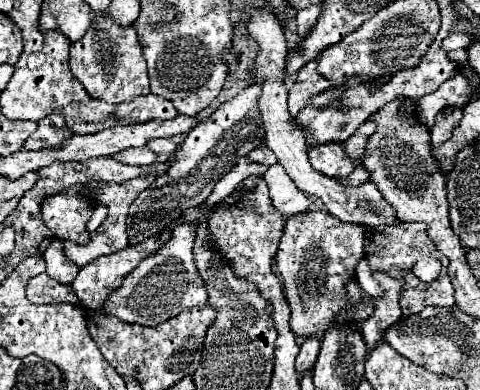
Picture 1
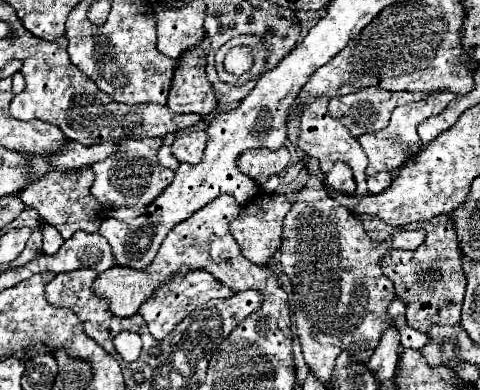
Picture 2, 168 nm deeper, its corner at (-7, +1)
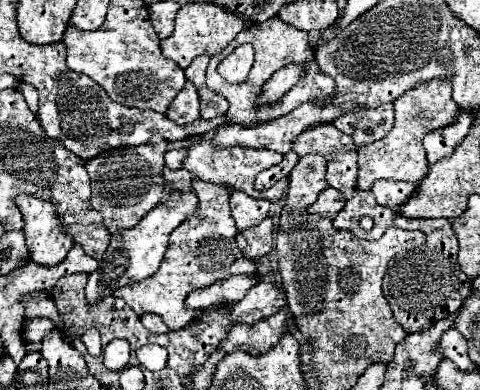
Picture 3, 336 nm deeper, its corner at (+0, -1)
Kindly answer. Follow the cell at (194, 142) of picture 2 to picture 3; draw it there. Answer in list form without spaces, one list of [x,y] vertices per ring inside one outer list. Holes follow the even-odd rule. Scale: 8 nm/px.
[[[203,140],[203,142],[195,142],[191,148],[189,148],[189,158],[185,160],[185,168],[193,174],[197,174],[203,182],[213,182],[213,184],[223,184],[223,186],[229,186],[233,190],[241,190],[245,192],[247,196],[251,198],[265,198],[269,202],[277,202],[281,198],[287,196],[287,188],[289,188],[289,180],[281,180],[277,182],[271,190],[265,190],[265,192],[257,192],[253,182],[255,182],[255,176],[275,164],[279,164],[283,160],[283,156],[279,152],[273,152],[273,150],[253,150],[253,148],[231,148],[231,150],[217,150],[209,140]]]

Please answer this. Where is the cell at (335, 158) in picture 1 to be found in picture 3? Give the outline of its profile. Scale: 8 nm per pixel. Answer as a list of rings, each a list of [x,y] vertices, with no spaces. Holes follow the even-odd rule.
[[[327,188],[319,194],[317,202],[313,206],[307,208],[309,214],[321,214],[321,216],[327,216],[327,218],[335,218],[337,212],[341,212],[341,208],[345,206],[345,198],[339,190],[335,188]]]

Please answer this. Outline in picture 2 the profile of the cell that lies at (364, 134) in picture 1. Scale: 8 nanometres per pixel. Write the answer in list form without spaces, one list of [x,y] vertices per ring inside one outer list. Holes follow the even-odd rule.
[[[440,92],[436,96],[430,96],[426,100],[420,100],[420,102],[410,102],[410,104],[404,104],[404,106],[398,106],[394,108],[392,112],[392,118],[388,122],[386,128],[378,130],[378,132],[368,132],[364,136],[358,136],[358,142],[362,146],[362,150],[366,152],[368,156],[368,168],[366,168],[366,176],[374,176],[376,172],[380,170],[398,170],[410,154],[416,154],[422,150],[422,142],[416,134],[416,128],[418,124],[428,118],[428,116],[434,116],[436,112],[442,112],[442,108],[448,106],[448,102],[452,102],[456,98],[456,94],[452,92]]]

